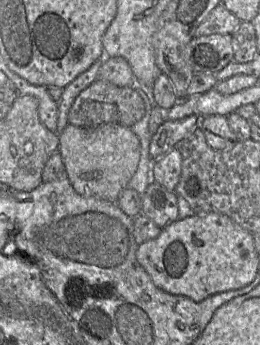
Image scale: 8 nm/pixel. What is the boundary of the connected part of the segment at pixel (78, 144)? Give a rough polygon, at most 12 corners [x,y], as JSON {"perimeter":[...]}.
{"perimeter":[[68,124],[58,152],[82,196],[116,202],[138,168],[138,136]]}

